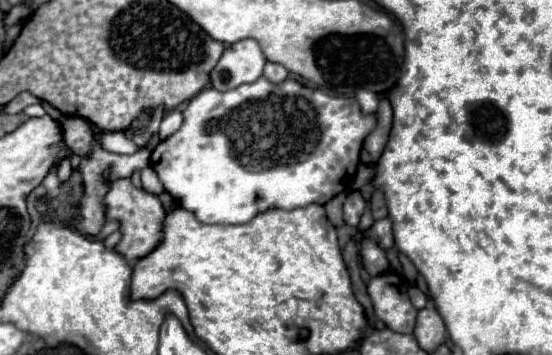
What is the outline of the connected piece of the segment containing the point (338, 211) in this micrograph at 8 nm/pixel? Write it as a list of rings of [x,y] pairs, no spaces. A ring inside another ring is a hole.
[[[340,192],[340,194],[334,196],[330,202],[324,204],[326,214],[328,214],[328,220],[330,220],[336,228],[340,228],[340,226],[344,224],[344,220],[342,220],[342,204],[344,204],[344,200],[346,200],[346,192]]]

